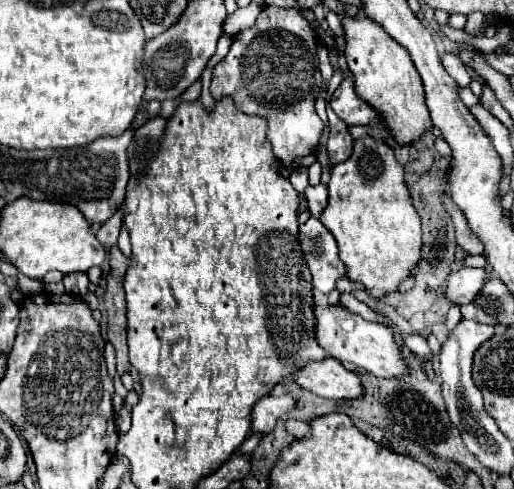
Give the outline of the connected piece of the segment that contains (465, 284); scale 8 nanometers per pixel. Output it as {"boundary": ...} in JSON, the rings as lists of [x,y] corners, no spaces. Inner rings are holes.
{"boundary":[[[462,267],[456,273],[450,273],[448,277],[448,285],[446,285],[446,295],[452,303],[456,305],[464,305],[476,299],[476,295],[480,293],[482,285],[488,279],[490,269],[474,269],[474,267]]]}

